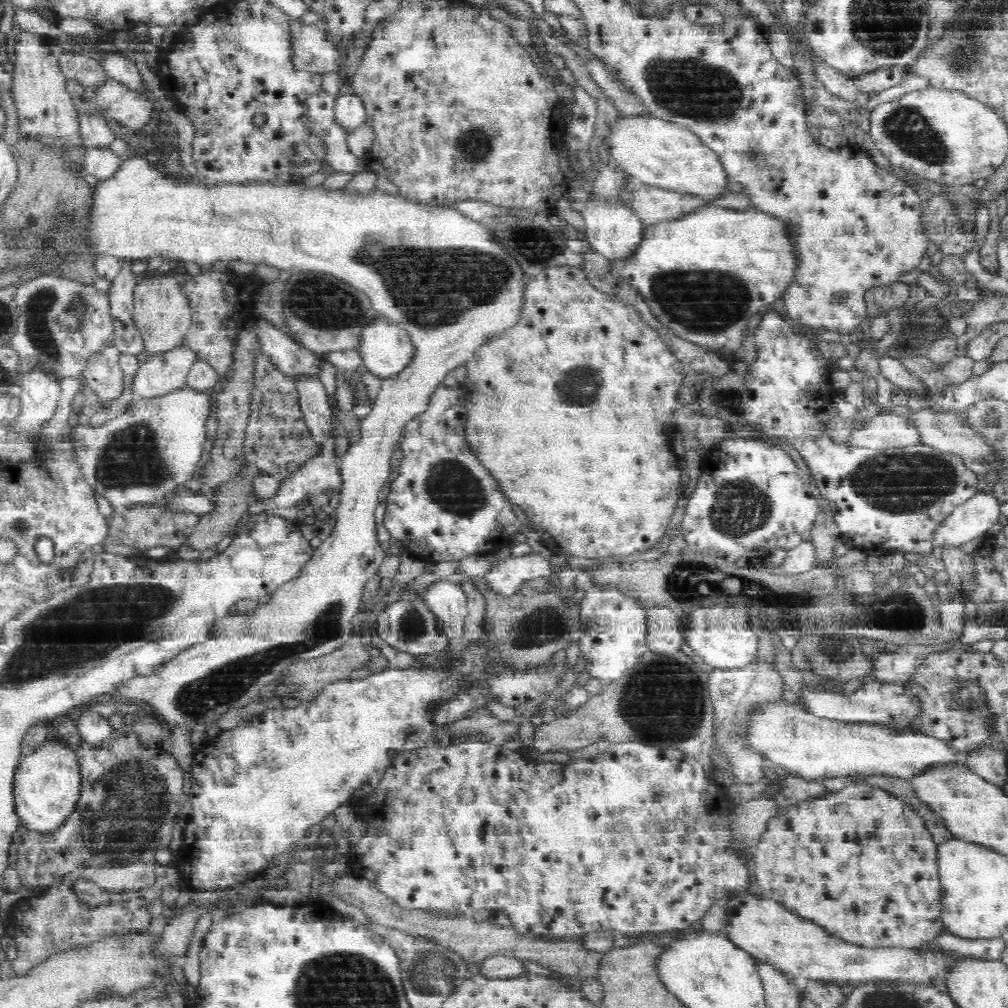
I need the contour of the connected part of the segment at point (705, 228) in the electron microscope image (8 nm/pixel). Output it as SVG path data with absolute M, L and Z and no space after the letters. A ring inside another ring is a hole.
M706 204L704 207L693 211L684 218L671 220L670 222L656 223L646 227L644 240L638 248L638 252L633 256L633 261L627 267L615 268L612 264L612 271L619 273L633 288L642 294L645 302L649 305L653 315L673 332L693 343L710 348L719 353L722 358L731 358L739 349L743 339L743 330L749 322L749 318L758 313L762 306L768 306L776 300L784 298L786 292L794 288L795 276L800 264L798 245L796 239L792 237L792 228L789 228L787 220L780 219L768 212L764 212L755 207L748 209L735 210L723 208L713 204Z

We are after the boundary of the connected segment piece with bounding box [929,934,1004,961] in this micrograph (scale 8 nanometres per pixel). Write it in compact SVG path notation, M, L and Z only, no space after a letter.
M944 935L929 941L933 946L951 948L959 954L965 954L970 959L976 960L1001 960L1004 939L964 939L954 935Z

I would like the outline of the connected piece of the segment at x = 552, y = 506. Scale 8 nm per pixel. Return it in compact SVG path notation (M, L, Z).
M556 265L548 266L548 268L542 268L538 274L533 275L529 282L523 285L522 290L522 304L518 321L508 328L504 328L502 332L494 334L494 336L488 336L472 354L472 358L466 360L464 366L467 368L467 378L462 383L464 394L466 395L466 408L468 409L468 422L467 422L467 443L468 446L480 456L480 460L484 461L486 468L494 474L494 476L500 481L504 494L509 500L520 506L520 508L526 512L526 516L529 519L531 529L537 531L540 538L546 540L546 542L556 542L560 546L564 547L564 552L570 555L577 555L580 558L596 558L605 559L608 556L612 558L622 558L622 556L630 556L630 554L643 554L645 550L650 550L654 546L660 544L660 538L666 534L670 522L672 522L672 514L676 512L676 506L678 506L678 500L680 500L680 492L682 492L682 482L680 482L680 472L678 472L678 462L676 462L676 455L670 446L670 439L672 432L669 428L669 413L676 408L683 406L679 401L679 389L684 380L683 364L676 359L676 356L670 351L670 347L660 339L657 331L649 325L642 322L639 313L635 310L634 306L625 304L620 296L610 293L608 288L605 290L594 287L586 272L582 269L582 266L576 265Z

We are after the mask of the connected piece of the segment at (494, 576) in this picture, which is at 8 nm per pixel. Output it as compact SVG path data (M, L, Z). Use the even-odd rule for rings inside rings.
M531 551L524 556L512 556L495 564L485 576L492 590L502 594L514 594L531 578L548 576L551 565L542 554Z

